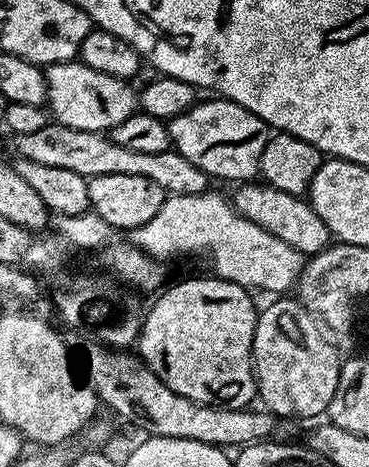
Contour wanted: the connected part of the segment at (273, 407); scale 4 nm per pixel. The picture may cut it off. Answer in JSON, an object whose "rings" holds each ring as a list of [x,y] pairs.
{"rings":[[[280,296],[268,307],[261,309],[256,316],[256,327],[252,337],[252,372],[256,376],[256,393],[263,409],[277,418],[316,418],[327,415],[330,400],[338,388],[338,376],[342,357],[331,346],[333,343],[326,337],[319,321],[300,301],[292,296]]]}

